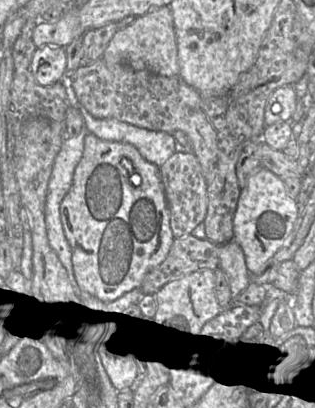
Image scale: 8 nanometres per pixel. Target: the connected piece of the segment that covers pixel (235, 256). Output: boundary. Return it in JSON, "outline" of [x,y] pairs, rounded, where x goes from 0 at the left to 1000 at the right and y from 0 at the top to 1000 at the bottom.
{"outline":[[[737,591],[698,600],[695,657],[721,676],[743,745],[752,725],[784,706],[803,681],[784,659],[775,618],[756,596]]]}

